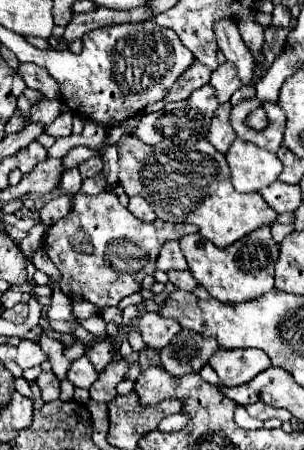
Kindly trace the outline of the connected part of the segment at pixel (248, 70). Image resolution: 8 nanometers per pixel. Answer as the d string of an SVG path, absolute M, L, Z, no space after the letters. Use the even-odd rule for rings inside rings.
M220 19L214 23L214 33L216 33L216 41L220 51L224 53L226 61L232 61L238 67L240 73L240 81L244 85L250 85L252 81L252 69L254 69L254 57L250 53L250 49L244 45L236 21L232 19Z

